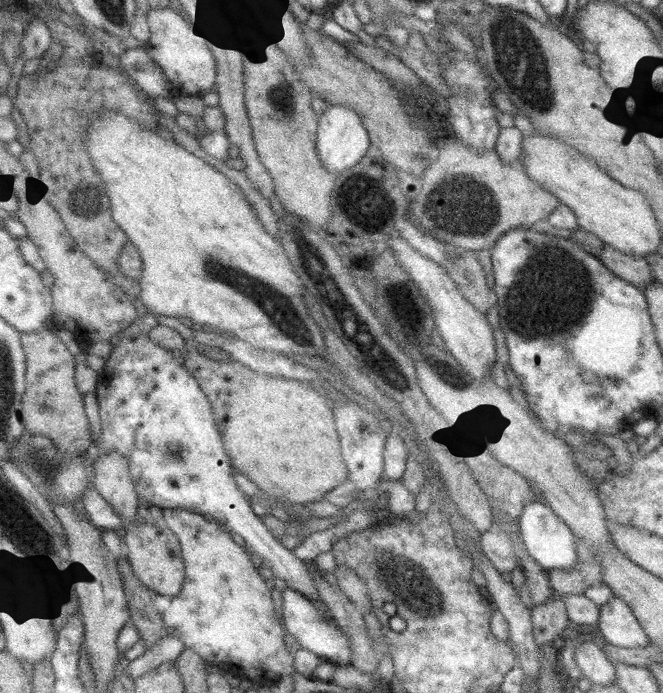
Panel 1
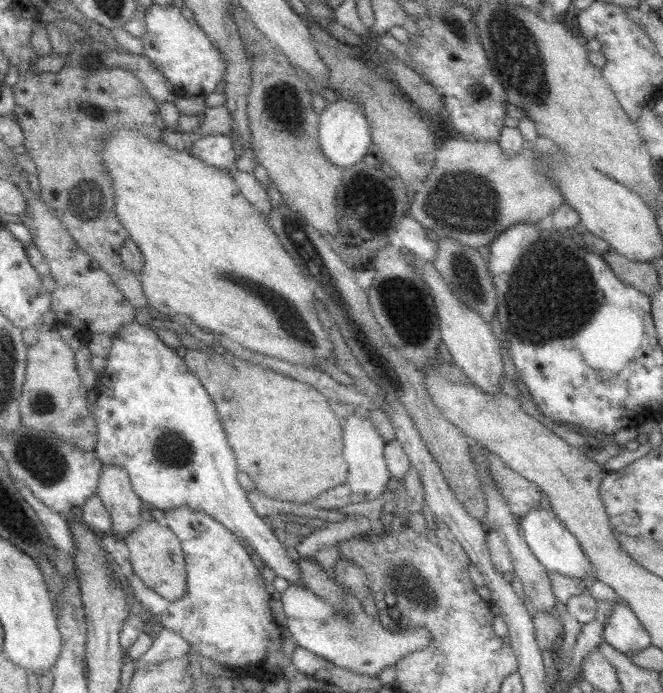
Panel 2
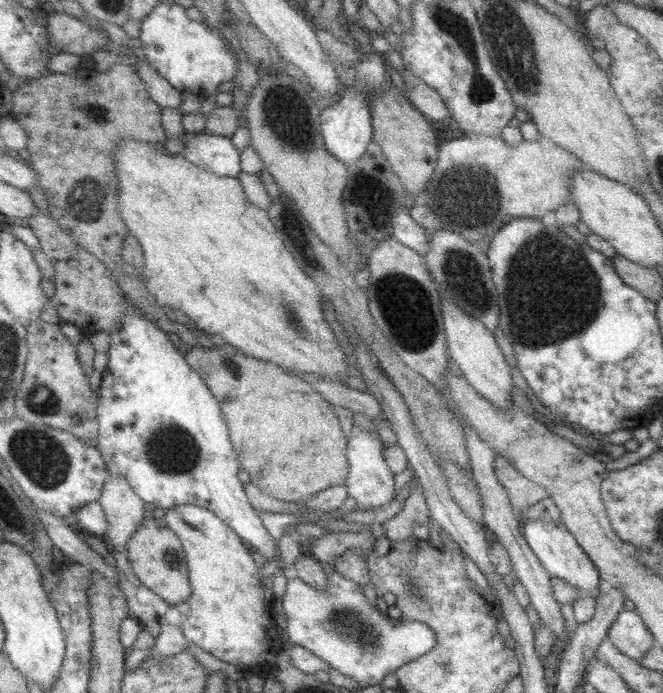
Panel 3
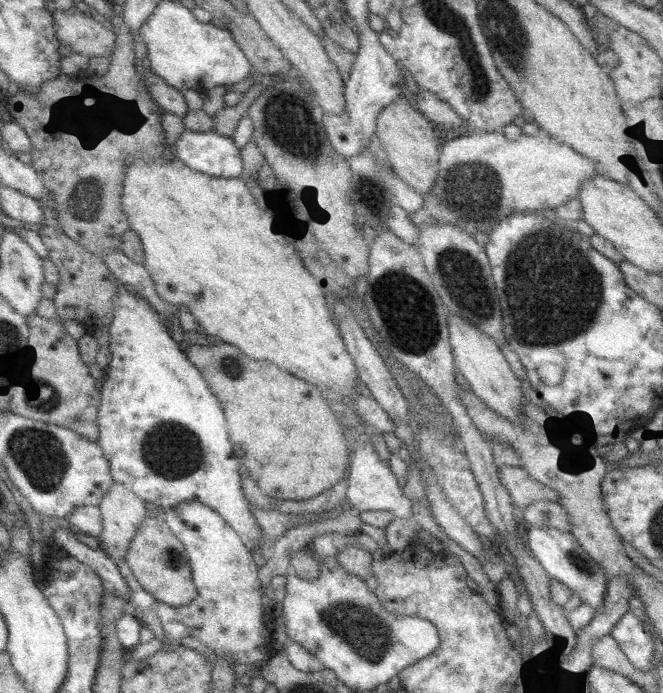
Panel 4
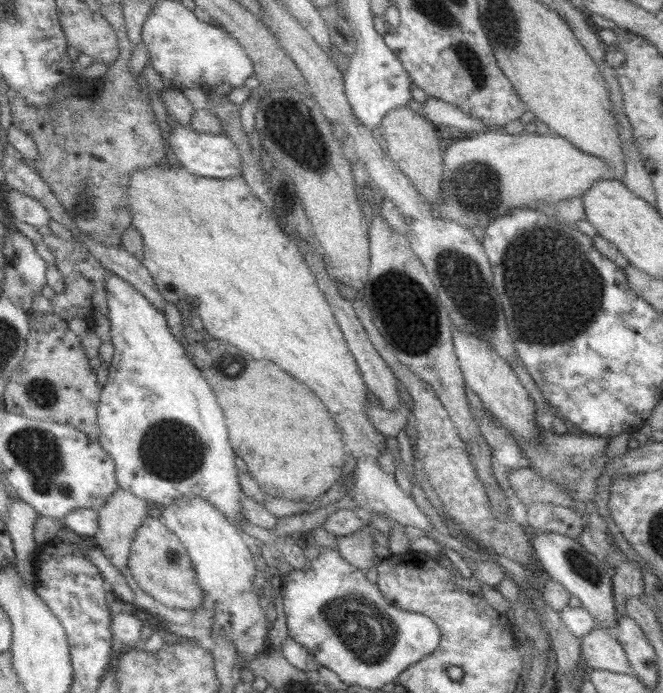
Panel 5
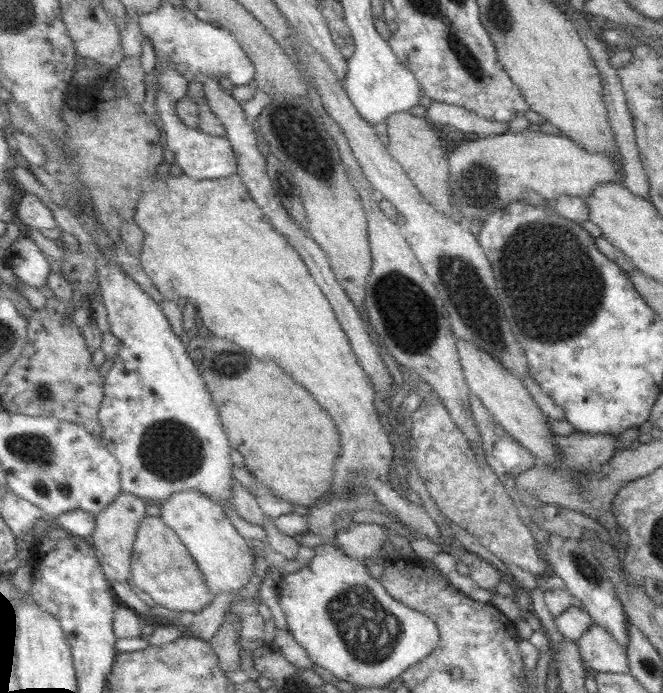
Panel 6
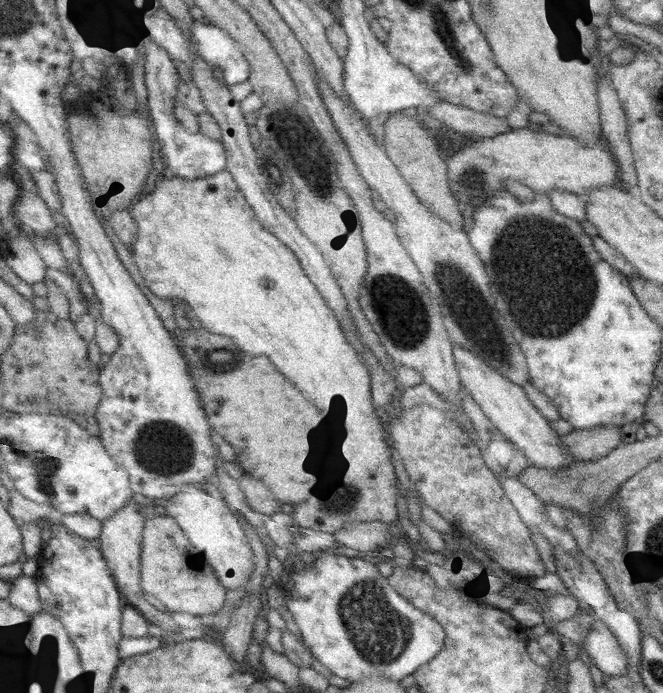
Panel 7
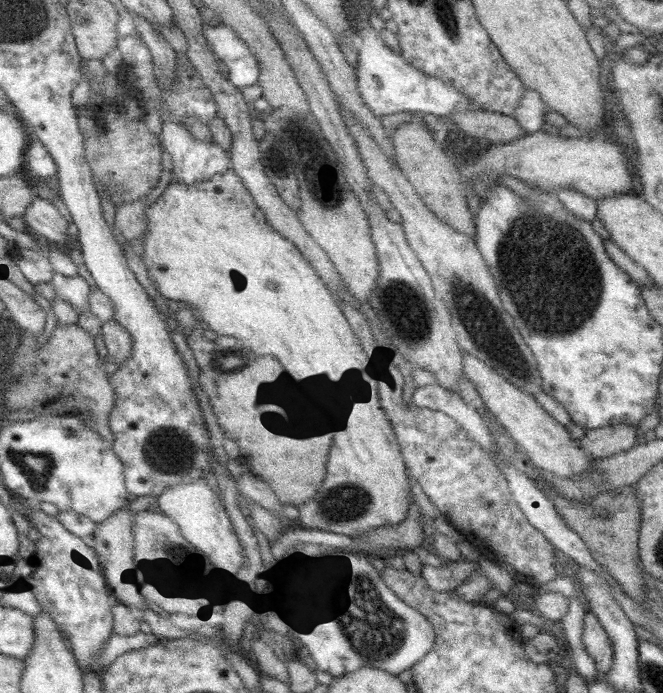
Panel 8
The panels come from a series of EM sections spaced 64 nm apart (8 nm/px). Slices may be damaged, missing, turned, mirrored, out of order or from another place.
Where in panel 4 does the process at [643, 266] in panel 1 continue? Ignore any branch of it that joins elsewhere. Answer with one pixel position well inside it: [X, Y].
[652, 287]

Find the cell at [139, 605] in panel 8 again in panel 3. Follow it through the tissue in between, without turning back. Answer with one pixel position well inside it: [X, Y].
[126, 510]

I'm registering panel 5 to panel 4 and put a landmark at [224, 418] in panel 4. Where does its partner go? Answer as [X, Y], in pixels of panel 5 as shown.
[224, 418]

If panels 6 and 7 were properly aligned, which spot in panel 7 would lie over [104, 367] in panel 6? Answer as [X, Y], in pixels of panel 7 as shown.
[97, 365]

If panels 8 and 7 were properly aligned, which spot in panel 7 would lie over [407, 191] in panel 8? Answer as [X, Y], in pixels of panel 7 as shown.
[400, 189]

